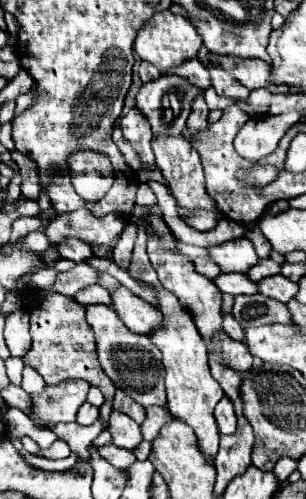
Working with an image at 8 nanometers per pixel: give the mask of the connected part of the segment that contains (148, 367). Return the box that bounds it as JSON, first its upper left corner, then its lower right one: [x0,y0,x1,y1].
[86,305,166,407]

